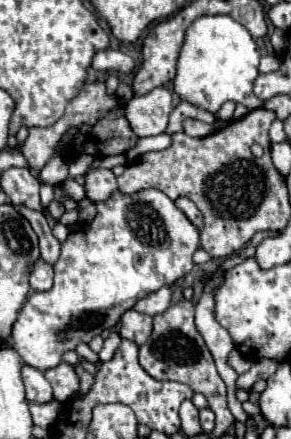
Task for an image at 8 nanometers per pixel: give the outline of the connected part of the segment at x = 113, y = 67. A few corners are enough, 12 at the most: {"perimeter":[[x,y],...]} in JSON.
{"perimeter":[[102,50],[92,68],[134,72],[134,60],[120,50]]}

